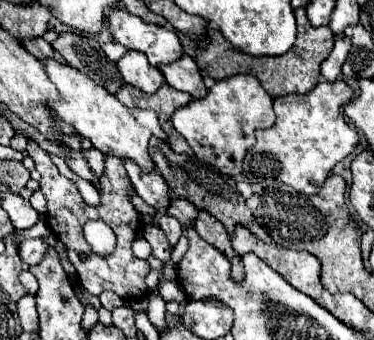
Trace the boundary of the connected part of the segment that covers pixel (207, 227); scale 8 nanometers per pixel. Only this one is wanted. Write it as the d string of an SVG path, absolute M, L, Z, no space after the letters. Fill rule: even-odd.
M206 210L198 212L198 218L194 220L194 228L206 242L216 246L222 254L226 254L230 258L232 270L234 270L232 278L242 280L242 262L240 262L240 256L230 246L230 236L228 236L226 228L212 214L208 214Z

